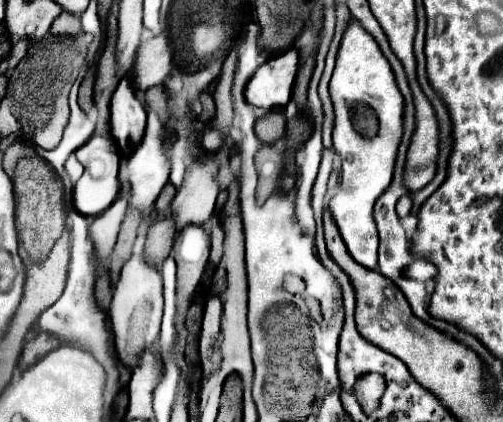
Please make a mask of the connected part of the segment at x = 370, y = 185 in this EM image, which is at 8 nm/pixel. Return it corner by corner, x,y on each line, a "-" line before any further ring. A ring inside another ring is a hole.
353,19
343,35
337,65
331,77
331,99
335,105
335,129
333,129
333,145
335,151
343,159
343,175
341,175
341,193
333,195
329,203
331,217
341,233
341,239
353,255
353,259
369,269
377,267
377,235
371,235
371,211
375,201
385,193
385,189
393,181
397,149
403,135
403,111
405,99
397,87
395,75
389,67
389,61
379,51
379,45
359,23
-
357,103
365,103
377,111
379,117
379,133
373,139
361,137
351,125
351,109

